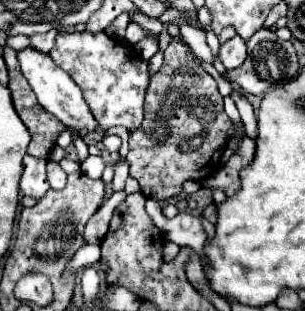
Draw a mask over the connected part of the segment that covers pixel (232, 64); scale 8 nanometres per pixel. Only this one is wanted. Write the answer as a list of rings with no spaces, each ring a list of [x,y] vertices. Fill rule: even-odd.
[[[236,35],[220,47],[220,59],[226,69],[236,69],[246,61],[246,43]]]

